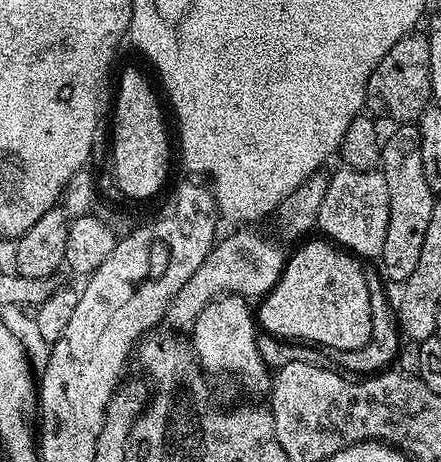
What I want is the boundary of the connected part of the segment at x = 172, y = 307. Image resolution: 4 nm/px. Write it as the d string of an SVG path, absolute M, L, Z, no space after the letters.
M234 232L231 236L224 236L215 243L208 258L204 258L204 262L200 264L200 270L192 274L192 278L184 284L180 294L172 298L165 319L165 323L171 329L193 329L200 310L204 310L204 306L208 306L213 300L219 300L222 296L262 298L277 286L286 268L288 256L287 253L282 253L282 248L276 241L269 240L258 232Z

